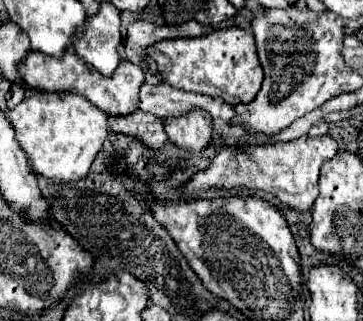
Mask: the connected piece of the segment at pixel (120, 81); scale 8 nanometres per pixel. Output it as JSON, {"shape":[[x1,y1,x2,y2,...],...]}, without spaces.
{"shape":[[29,53,29,57,25,57,25,65,21,65,21,73,25,73,25,83,31,89,47,91,47,93,71,91,75,95,89,99,95,107,105,111,109,117,125,117,137,111,139,109,139,87,145,81,143,69,139,65,123,61,117,67,117,73,113,77,101,77,97,69,93,69,91,65,85,65,85,61,81,61,81,57,77,57,75,53,69,53,69,57,61,57,61,59,45,57,43,53]]}

